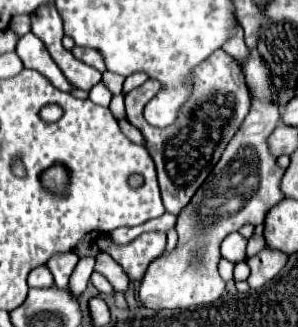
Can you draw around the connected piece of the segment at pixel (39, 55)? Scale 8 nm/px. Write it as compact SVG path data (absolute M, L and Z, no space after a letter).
M23 35L17 43L17 55L21 57L23 65L27 69L35 69L39 71L43 77L49 79L49 83L59 89L59 91L71 91L73 87L69 85L69 81L65 79L65 75L61 73L61 69L55 65L55 61L51 59L49 51L45 49L43 41L35 35Z

